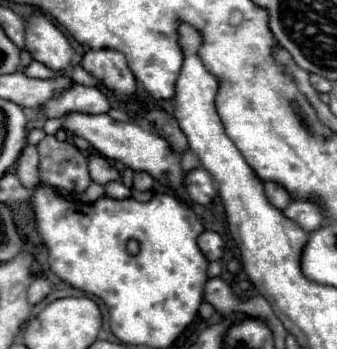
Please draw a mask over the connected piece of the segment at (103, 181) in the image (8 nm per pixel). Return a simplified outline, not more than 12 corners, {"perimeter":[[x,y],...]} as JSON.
{"perimeter":[[105,157],[89,159],[91,179],[99,185],[119,179]]}

